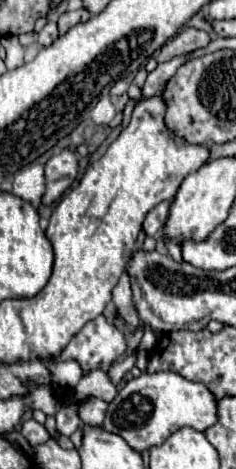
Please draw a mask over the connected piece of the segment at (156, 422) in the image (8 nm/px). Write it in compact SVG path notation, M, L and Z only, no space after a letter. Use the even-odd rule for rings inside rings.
M144 372L140 378L132 378L108 404L102 428L122 436L132 450L144 452L152 446L160 446L184 426L204 432L216 422L216 418L216 398L204 384L190 382L174 372Z

